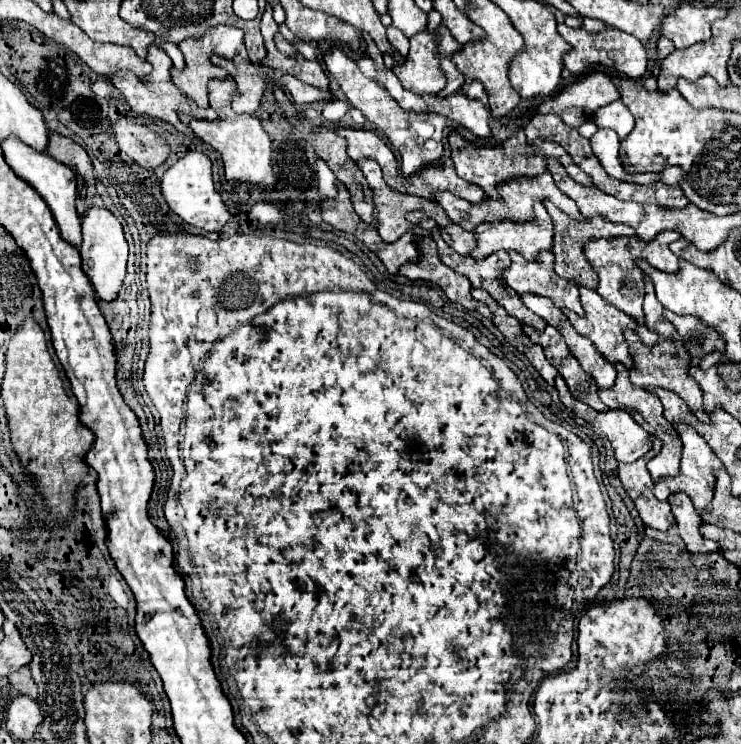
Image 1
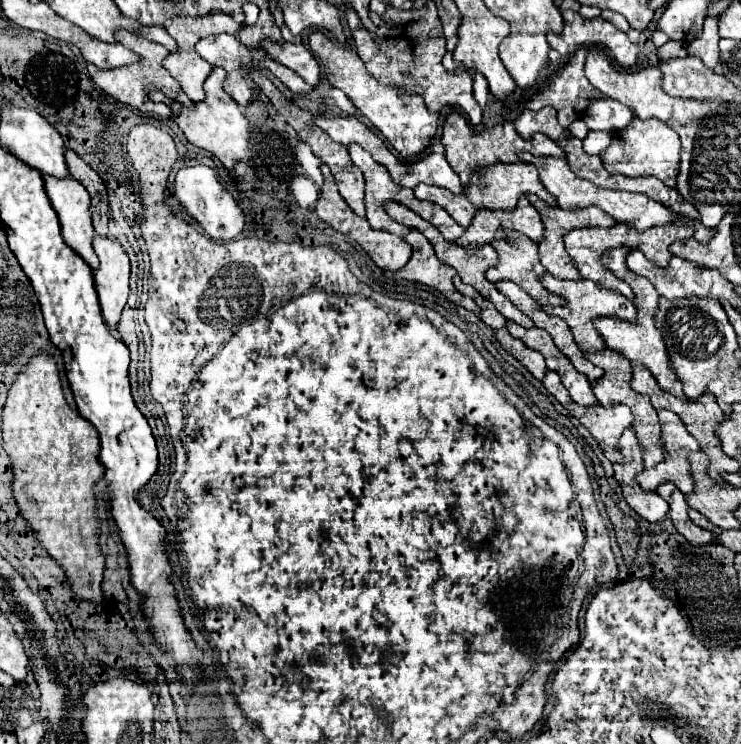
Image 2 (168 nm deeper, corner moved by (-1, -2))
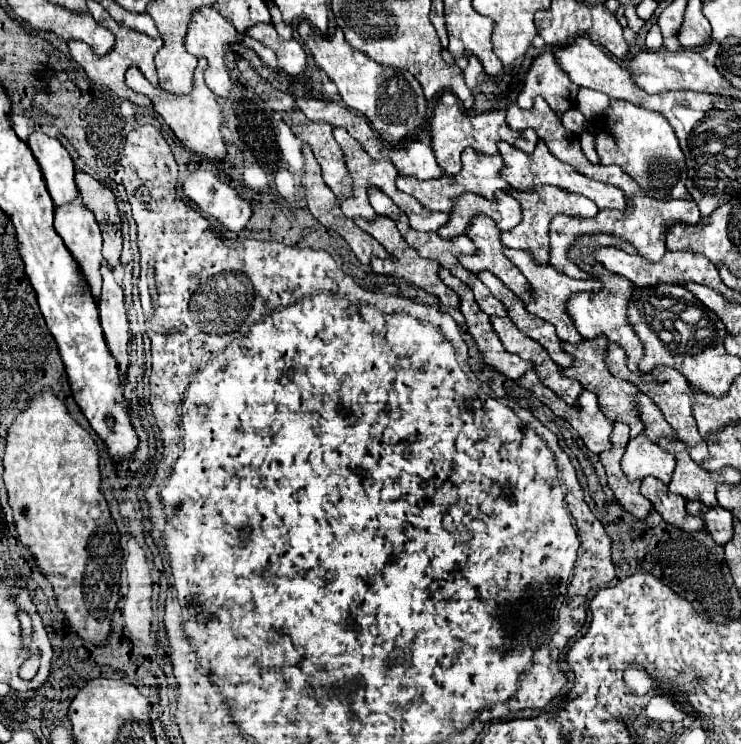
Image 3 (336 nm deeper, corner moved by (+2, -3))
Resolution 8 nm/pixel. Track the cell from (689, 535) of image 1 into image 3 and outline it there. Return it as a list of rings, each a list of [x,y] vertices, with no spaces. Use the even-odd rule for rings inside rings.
[[[656,477],[644,479],[640,491],[646,499],[650,499],[654,509],[664,517],[666,523],[670,523],[682,531],[690,531],[690,533],[704,529],[704,521],[690,517],[686,513],[686,501],[680,499],[680,495],[670,493],[668,487],[660,479],[656,479]]]

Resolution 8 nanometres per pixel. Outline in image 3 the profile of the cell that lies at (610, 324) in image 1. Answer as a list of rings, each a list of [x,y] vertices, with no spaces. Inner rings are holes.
[[[504,249],[504,253],[508,255],[508,259],[514,261],[514,265],[522,271],[522,275],[526,275],[526,279],[530,281],[532,285],[532,303],[526,305],[526,309],[530,313],[534,313],[536,317],[540,319],[546,319],[550,321],[554,327],[556,327],[556,333],[562,341],[568,341],[568,343],[582,343],[582,337],[580,333],[576,331],[568,311],[566,311],[566,305],[570,301],[570,295],[572,293],[578,293],[578,291],[602,291],[604,289],[604,283],[598,281],[598,279],[588,279],[588,281],[580,281],[580,279],[572,279],[572,277],[566,277],[562,273],[558,273],[556,269],[552,267],[538,267],[538,263],[532,263],[532,257],[528,257],[524,251],[516,251],[516,249]]]

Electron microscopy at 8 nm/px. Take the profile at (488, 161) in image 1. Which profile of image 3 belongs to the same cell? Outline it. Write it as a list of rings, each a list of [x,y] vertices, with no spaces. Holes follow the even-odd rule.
[[[444,93],[440,97],[440,101],[436,103],[430,127],[432,127],[432,131],[430,131],[432,149],[436,153],[436,161],[446,171],[446,175],[458,175],[460,173],[460,169],[462,169],[460,155],[468,147],[472,147],[474,151],[484,153],[484,155],[496,155],[498,153],[496,143],[506,141],[506,143],[516,145],[518,149],[522,149],[524,153],[530,155],[538,143],[538,135],[534,129],[526,129],[522,133],[510,129],[506,125],[506,113],[504,111],[490,111],[490,113],[482,113],[482,115],[468,115],[466,111],[460,111],[460,105],[452,93]]]

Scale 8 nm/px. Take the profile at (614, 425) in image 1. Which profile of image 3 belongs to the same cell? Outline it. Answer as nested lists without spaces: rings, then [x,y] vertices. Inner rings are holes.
[[[534,369],[526,371],[516,383],[520,383],[520,385],[526,387],[526,389],[530,389],[530,391],[532,391],[546,407],[550,407],[558,417],[564,417],[564,419],[578,431],[578,435],[582,437],[582,441],[586,443],[586,447],[588,447],[592,453],[602,453],[602,451],[608,451],[608,449],[612,447],[612,443],[610,443],[610,433],[612,433],[612,427],[614,427],[614,421],[610,421],[610,419],[602,413],[602,409],[600,409],[600,405],[598,405],[598,399],[596,399],[596,395],[592,395],[592,391],[582,391],[580,397],[578,397],[578,401],[576,401],[576,405],[568,405],[568,403],[564,403],[564,399],[560,399],[552,389],[544,387],[544,383],[540,381],[540,377],[538,377],[538,373],[536,373]]]

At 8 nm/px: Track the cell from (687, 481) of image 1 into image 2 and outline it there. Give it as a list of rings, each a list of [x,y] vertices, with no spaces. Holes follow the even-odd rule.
[[[657,410],[663,428],[663,448],[667,448],[667,458],[655,466],[639,472],[639,486],[643,490],[655,492],[661,482],[673,482],[683,494],[693,492],[693,478],[687,462],[687,454],[699,450],[697,440],[687,432],[683,420],[671,410]]]

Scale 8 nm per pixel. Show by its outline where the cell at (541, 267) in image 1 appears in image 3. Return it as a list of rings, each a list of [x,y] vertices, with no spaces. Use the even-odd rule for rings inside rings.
[[[478,215],[472,221],[472,229],[466,231],[466,235],[476,243],[478,253],[476,255],[460,255],[460,263],[476,275],[480,271],[494,273],[504,285],[508,285],[508,289],[512,293],[516,293],[524,303],[530,303],[532,301],[530,283],[518,271],[518,267],[502,253],[504,251],[504,245],[500,241],[502,233],[496,227],[496,223],[486,215]]]

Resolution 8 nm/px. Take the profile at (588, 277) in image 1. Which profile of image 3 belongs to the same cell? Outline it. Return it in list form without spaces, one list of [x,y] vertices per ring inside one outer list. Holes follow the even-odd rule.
[[[552,185],[536,187],[536,191],[532,191],[532,193],[524,193],[524,191],[516,191],[516,189],[510,191],[510,193],[520,201],[524,219],[512,231],[502,233],[502,243],[510,249],[526,251],[540,265],[550,263],[550,221],[556,215],[570,215],[570,217],[596,217],[598,215],[598,207],[596,207],[594,201],[590,201],[586,197],[580,197],[576,193],[562,191],[562,189],[552,187]]]

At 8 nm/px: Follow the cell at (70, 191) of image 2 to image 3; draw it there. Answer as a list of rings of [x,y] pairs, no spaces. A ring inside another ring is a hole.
[[[74,199],[66,205],[60,205],[56,207],[56,215],[54,215],[54,227],[56,227],[56,233],[62,237],[62,241],[66,243],[68,251],[74,255],[74,259],[78,261],[88,285],[90,285],[90,291],[94,295],[94,299],[98,299],[100,295],[100,287],[102,287],[102,277],[100,277],[100,263],[102,263],[102,237],[100,237],[100,229],[98,229],[98,223],[92,215],[92,211],[82,203],[82,199]]]

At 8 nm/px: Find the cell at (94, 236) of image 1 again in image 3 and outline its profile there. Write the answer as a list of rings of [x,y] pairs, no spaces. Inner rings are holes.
[[[102,263],[102,277],[104,277],[104,285],[102,285],[102,295],[98,299],[100,323],[104,329],[106,343],[120,365],[120,373],[124,375],[128,367],[128,335],[130,335],[126,309],[124,309],[124,295],[108,263]]]

